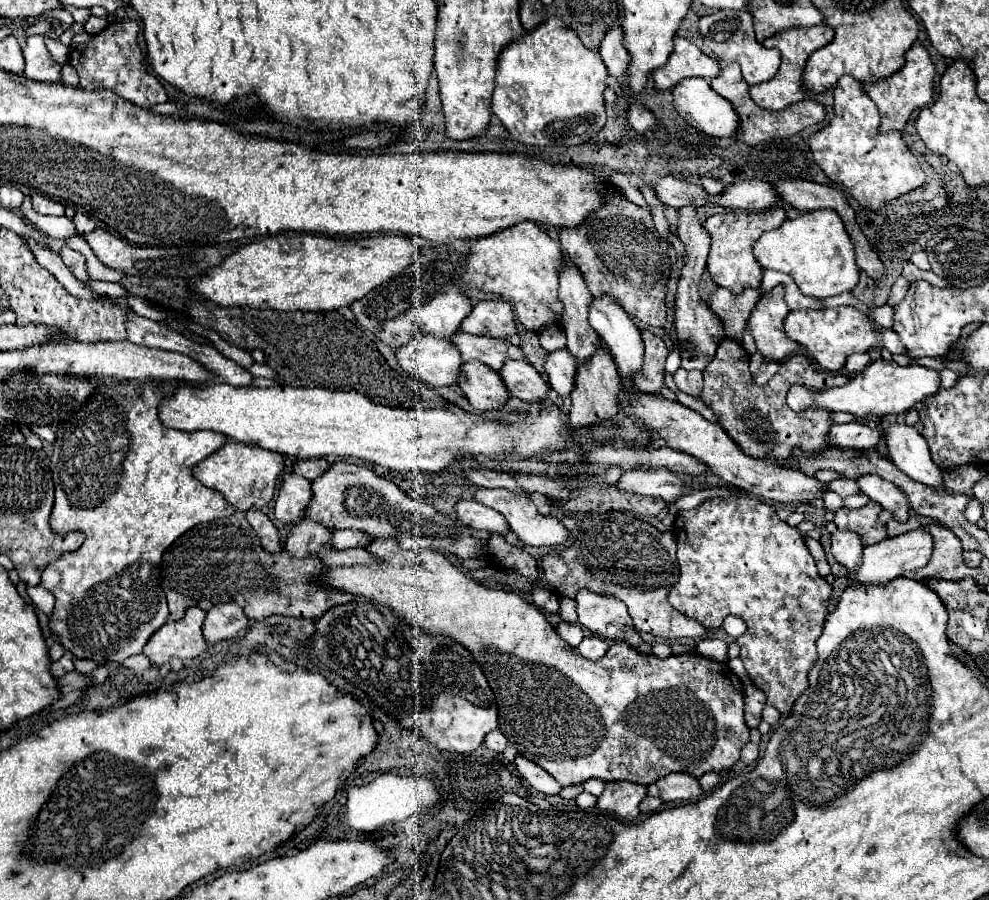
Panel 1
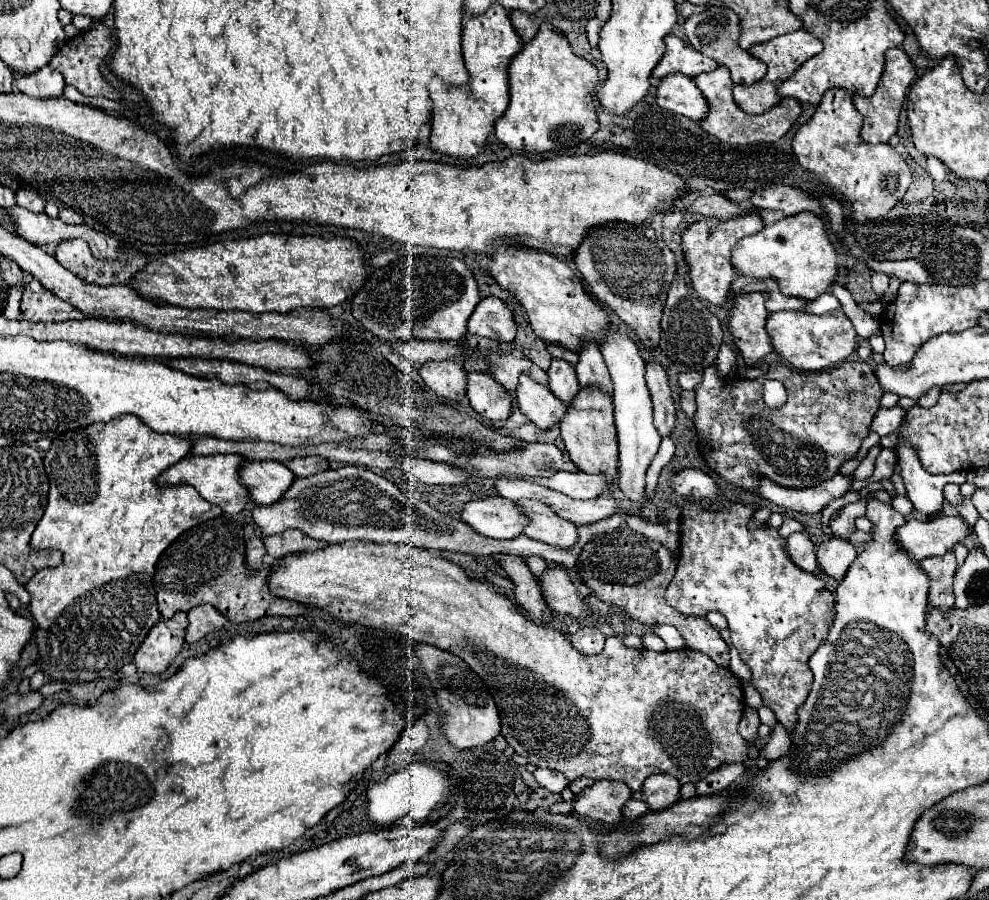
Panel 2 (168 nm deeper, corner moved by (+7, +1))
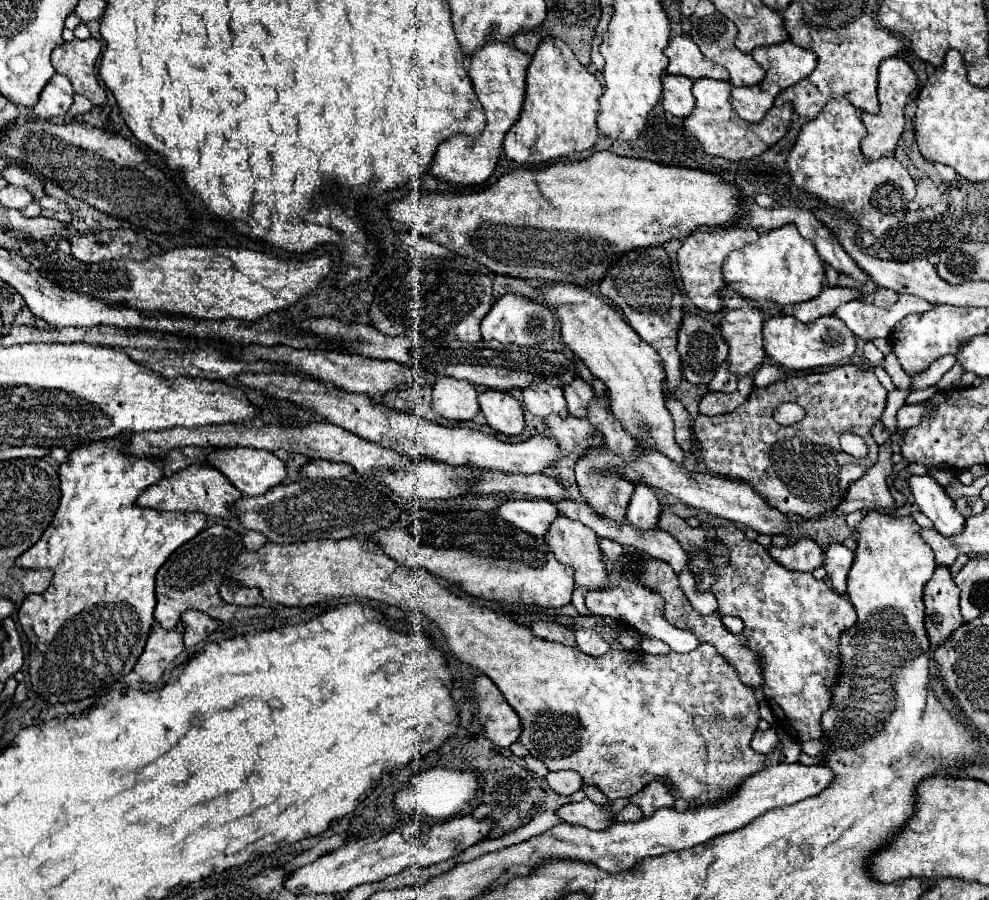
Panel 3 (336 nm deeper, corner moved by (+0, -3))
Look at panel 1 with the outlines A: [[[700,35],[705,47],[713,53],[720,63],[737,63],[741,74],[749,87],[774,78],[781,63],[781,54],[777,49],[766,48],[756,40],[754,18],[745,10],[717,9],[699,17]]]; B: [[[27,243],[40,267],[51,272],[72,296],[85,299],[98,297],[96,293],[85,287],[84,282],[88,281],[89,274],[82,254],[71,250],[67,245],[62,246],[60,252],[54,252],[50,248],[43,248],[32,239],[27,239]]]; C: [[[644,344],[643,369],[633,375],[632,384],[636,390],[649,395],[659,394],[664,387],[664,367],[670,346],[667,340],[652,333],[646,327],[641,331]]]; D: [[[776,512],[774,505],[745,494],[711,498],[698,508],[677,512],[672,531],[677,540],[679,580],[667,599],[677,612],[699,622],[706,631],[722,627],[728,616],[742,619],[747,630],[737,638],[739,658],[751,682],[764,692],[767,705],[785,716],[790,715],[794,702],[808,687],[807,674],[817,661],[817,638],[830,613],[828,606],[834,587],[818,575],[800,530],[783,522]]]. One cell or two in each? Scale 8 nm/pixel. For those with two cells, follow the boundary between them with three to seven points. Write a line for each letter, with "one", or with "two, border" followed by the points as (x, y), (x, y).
A: one
B: two, border (59, 252), (58, 254), (63, 263), (83, 283)
C: one
D: one

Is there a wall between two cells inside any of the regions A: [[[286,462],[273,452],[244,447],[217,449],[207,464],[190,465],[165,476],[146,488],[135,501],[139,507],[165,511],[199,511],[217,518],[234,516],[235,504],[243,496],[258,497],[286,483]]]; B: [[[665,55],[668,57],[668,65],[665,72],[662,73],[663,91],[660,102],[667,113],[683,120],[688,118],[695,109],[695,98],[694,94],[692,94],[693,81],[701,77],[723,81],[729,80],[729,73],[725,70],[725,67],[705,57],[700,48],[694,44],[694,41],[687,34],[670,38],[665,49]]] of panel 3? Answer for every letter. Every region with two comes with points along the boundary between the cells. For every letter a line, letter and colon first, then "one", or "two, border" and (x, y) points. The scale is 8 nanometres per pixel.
A: two, border (207, 464), (217, 468), (243, 495)
B: two, border (665, 72), (687, 76), (692, 81)

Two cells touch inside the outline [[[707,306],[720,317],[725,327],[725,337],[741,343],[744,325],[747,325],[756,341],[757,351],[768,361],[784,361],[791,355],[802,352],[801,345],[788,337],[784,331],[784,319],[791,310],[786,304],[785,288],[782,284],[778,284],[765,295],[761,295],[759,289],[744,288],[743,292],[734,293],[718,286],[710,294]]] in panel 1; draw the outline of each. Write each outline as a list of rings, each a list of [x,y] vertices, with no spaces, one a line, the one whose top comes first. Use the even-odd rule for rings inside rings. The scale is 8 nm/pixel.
[[[778,284],[771,292],[761,295],[752,309],[747,326],[756,341],[757,351],[768,361],[784,361],[802,347],[784,331],[784,319],[791,312],[785,299],[785,288]]]
[[[718,286],[710,294],[707,306],[720,317],[725,327],[725,337],[741,343],[744,325],[747,325],[760,297],[759,289],[744,288],[743,292],[734,293]]]

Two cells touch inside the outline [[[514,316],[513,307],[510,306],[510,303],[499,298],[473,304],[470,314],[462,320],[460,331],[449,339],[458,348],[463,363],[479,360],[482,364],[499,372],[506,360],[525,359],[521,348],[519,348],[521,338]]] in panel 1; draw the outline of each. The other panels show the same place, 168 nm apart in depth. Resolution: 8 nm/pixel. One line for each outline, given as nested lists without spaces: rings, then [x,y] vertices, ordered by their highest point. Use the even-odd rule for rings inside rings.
[[[499,298],[473,304],[470,314],[462,320],[460,331],[508,340],[520,347],[521,338],[515,324],[513,307]]]
[[[461,331],[456,332],[449,340],[458,348],[463,363],[479,360],[496,372],[502,369],[506,360],[525,359],[521,348],[514,346],[508,340]]]

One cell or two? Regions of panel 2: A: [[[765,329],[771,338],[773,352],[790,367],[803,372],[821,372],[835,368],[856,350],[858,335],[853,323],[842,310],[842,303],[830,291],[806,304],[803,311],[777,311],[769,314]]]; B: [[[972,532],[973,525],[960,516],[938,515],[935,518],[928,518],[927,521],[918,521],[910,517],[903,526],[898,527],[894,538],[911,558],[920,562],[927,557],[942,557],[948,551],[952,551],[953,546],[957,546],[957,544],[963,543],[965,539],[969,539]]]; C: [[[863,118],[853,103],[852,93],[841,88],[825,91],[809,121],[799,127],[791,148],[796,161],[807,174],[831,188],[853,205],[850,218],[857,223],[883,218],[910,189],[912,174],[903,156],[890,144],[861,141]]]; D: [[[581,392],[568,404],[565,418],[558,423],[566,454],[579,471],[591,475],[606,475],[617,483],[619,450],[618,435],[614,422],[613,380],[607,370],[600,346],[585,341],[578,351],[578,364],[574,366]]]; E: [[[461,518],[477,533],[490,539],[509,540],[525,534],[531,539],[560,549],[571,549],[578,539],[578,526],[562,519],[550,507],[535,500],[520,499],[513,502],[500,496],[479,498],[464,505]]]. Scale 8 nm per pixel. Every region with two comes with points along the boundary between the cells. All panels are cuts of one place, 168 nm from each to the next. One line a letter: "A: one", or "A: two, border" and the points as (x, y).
A: two, border (841, 310), (834, 309), (820, 314), (805, 311)
B: one
C: one
D: two, border (582, 389), (590, 387), (601, 388), (611, 398)
E: two, border (518, 502), (518, 506), (527, 516), (527, 523), (522, 530), (523, 533)

